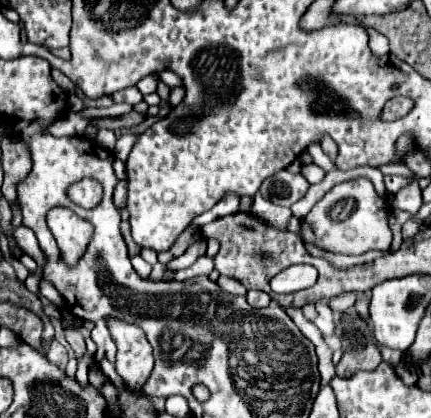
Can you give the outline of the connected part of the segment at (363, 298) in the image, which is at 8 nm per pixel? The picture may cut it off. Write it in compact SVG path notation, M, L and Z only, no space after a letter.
M371 291L363 292L358 295L358 299L354 305L357 313L360 314L362 319L369 318L369 303L371 299Z

